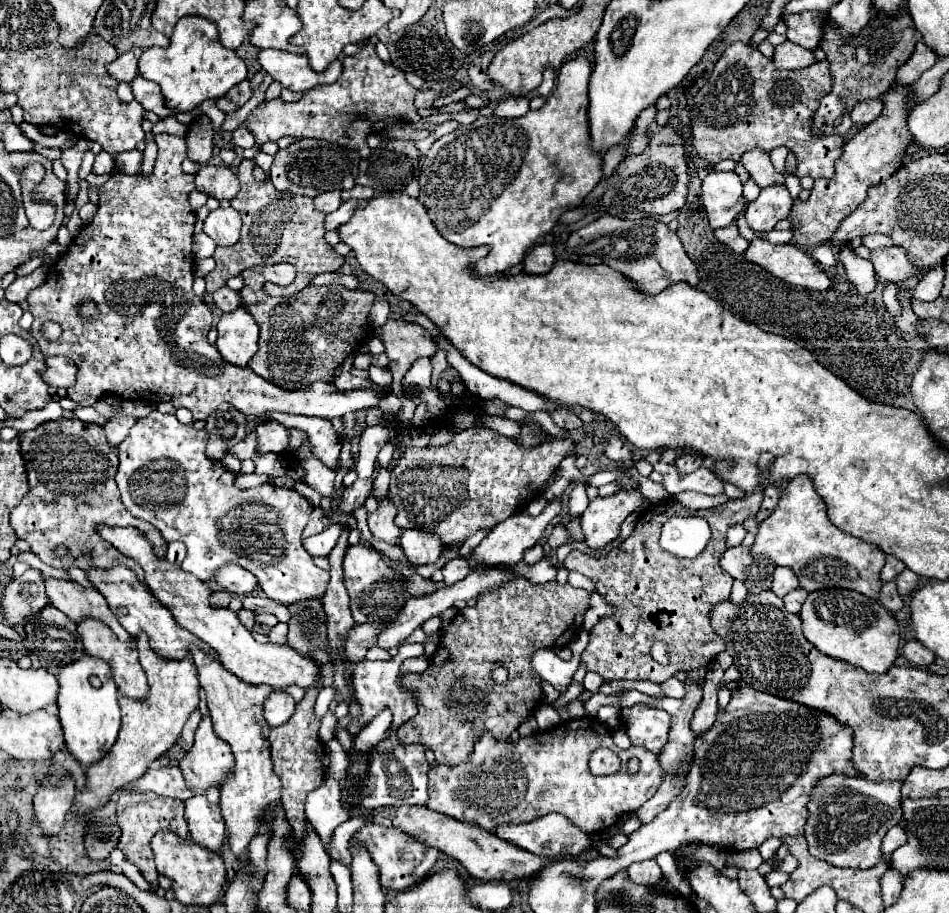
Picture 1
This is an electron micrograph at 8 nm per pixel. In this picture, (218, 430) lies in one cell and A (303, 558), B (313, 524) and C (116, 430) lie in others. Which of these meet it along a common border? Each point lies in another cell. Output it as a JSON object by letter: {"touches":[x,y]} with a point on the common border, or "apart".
{"A":{"touches":[205,447]},"B":"apart","C":"apart"}

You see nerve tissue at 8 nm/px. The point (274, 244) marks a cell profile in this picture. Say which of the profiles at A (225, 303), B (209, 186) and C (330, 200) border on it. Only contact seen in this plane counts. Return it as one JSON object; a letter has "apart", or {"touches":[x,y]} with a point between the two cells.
{"A":{"touches":[218,289]},"B":{"touches":[239,183]},"C":{"touches":[316,209]}}

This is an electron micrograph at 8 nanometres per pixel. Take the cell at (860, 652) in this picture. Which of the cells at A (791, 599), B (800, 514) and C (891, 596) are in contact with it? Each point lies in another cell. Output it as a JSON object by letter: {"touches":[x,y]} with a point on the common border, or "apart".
{"A":{"touches":[802,603]},"B":{"touches":[847,589]},"C":{"touches":[884,607]}}

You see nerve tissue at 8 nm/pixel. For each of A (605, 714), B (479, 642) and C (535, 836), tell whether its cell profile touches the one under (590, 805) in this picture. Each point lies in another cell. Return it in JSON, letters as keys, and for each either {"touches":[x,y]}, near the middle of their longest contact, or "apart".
{"A":{"touches":[603,723]},"B":{"touches":[475,744]},"C":{"touches":[544,815]}}

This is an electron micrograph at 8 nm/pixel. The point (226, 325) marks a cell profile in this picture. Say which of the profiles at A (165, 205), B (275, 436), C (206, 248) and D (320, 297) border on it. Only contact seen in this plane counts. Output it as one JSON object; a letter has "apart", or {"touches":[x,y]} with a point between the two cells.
{"A":{"touches":[226,361]},"B":"apart","C":"apart","D":{"touches":[258,332]}}

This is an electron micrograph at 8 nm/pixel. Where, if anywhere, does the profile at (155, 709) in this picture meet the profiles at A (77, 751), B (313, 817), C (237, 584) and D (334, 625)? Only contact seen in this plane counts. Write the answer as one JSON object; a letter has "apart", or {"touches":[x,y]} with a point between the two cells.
{"A":{"touches":[115,738]},"B":"apart","C":"apart","D":"apart"}

